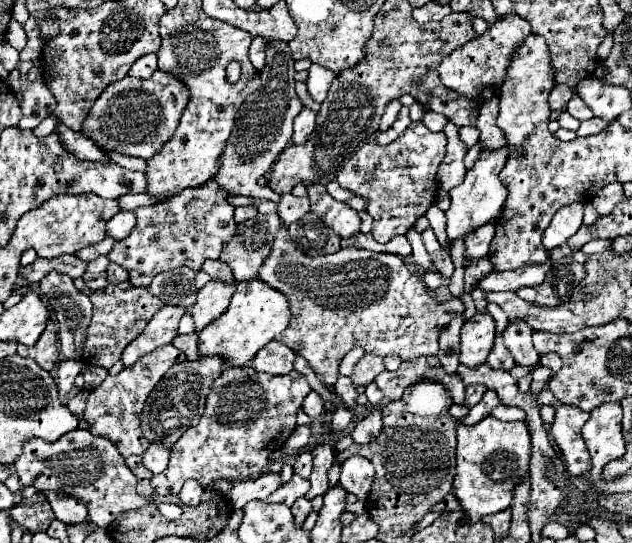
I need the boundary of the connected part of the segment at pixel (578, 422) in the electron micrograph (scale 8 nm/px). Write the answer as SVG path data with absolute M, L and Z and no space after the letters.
M561 404L557 406L557 414L551 424L551 434L563 452L569 474L573 476L583 476L589 472L591 460L581 438L581 428L587 420L589 420L587 412L577 410L575 406Z

